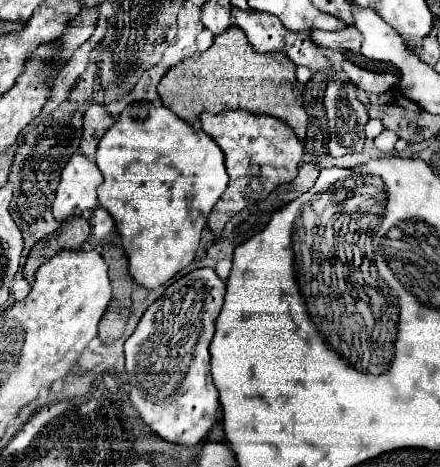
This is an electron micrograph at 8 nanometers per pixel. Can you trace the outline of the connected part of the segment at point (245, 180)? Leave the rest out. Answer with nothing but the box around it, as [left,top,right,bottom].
[200,111,304,235]

